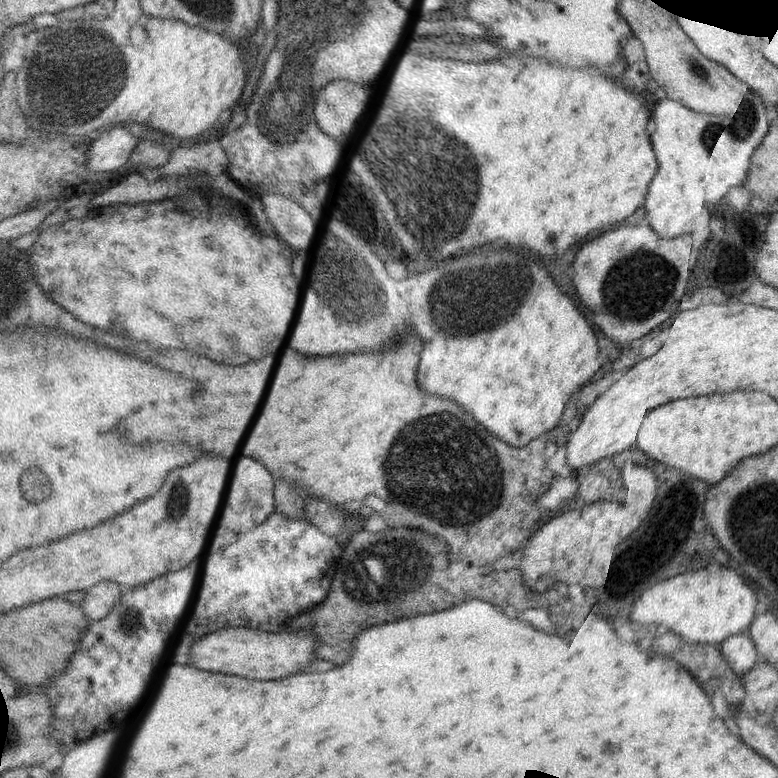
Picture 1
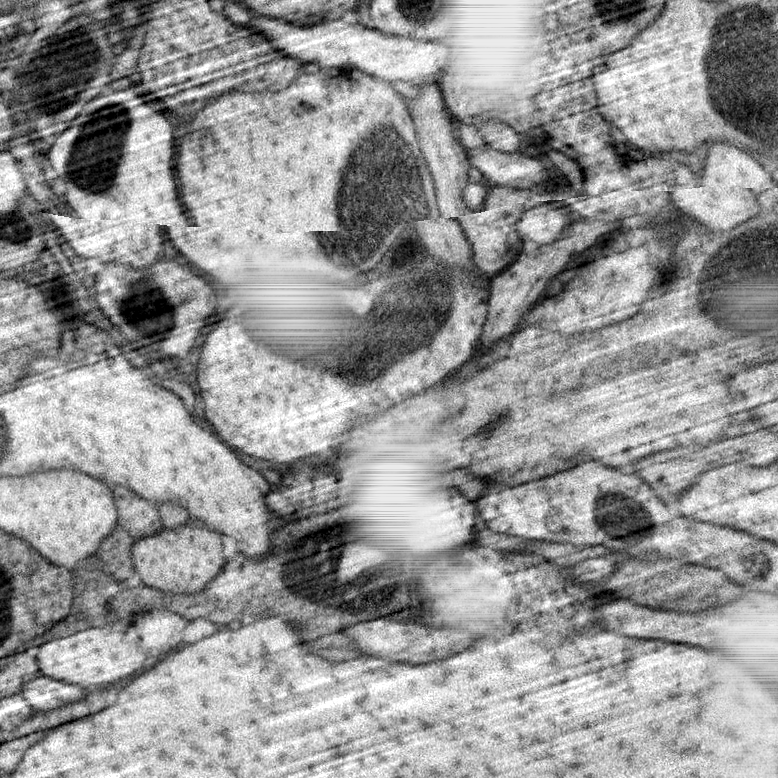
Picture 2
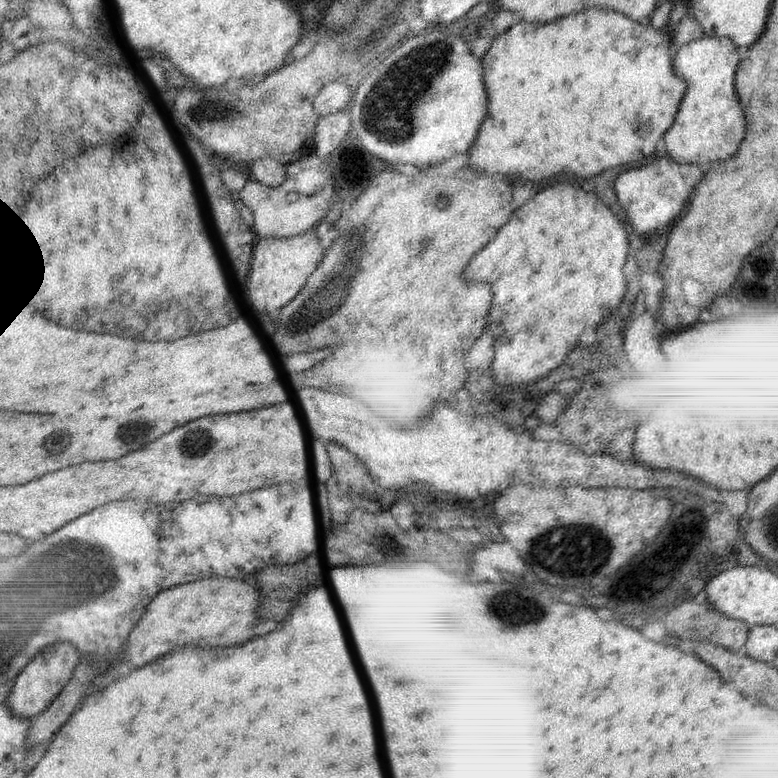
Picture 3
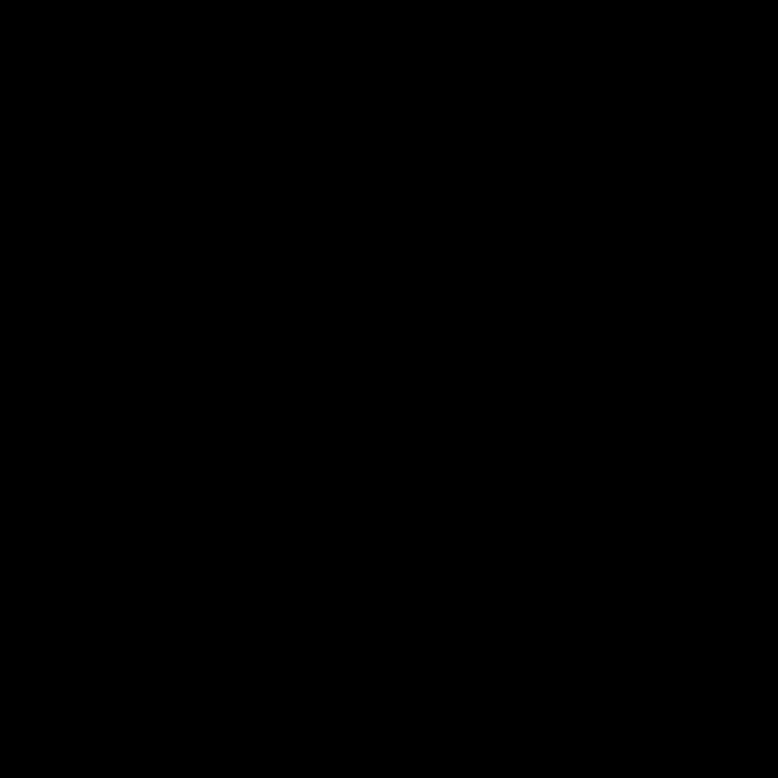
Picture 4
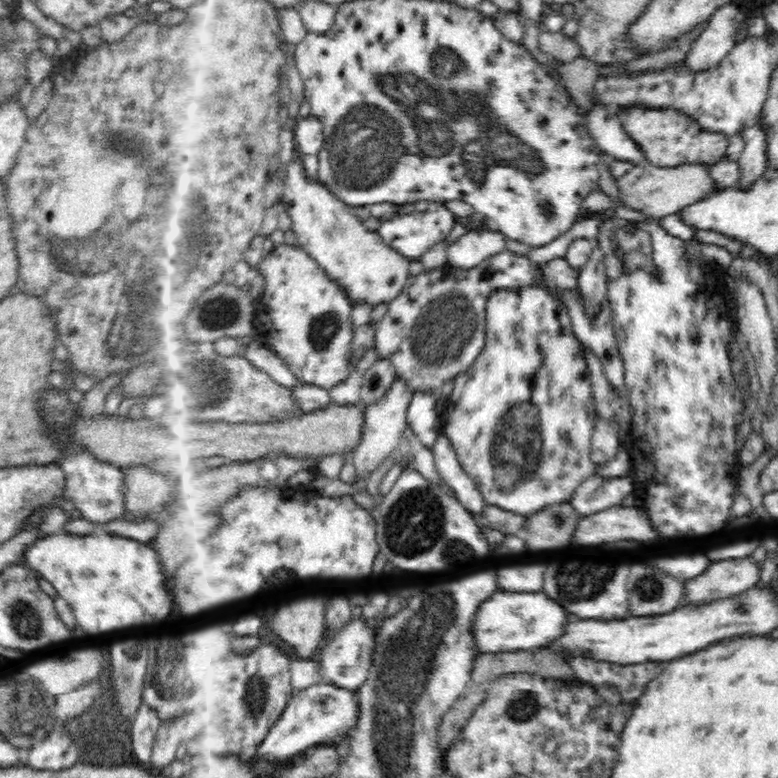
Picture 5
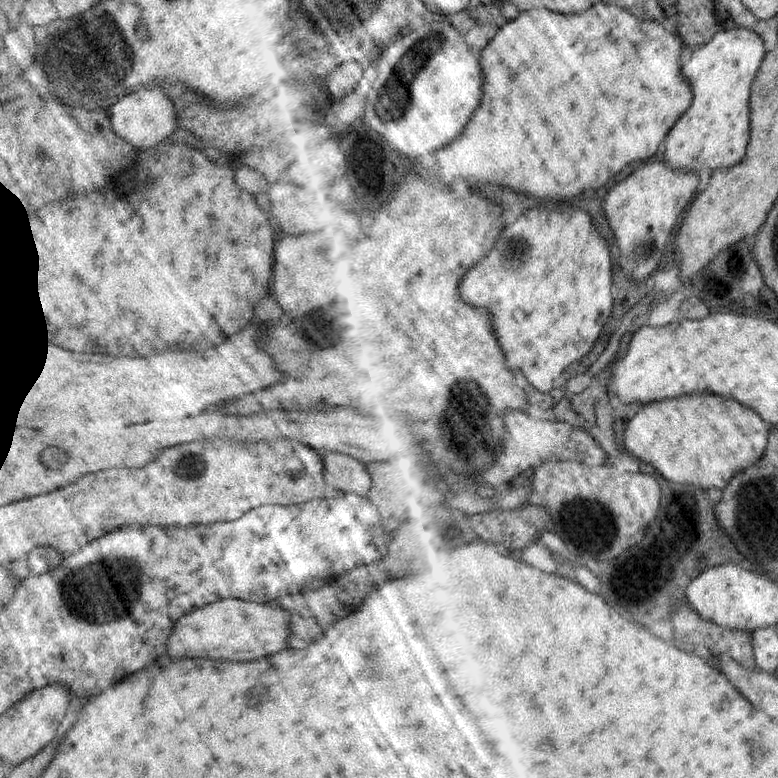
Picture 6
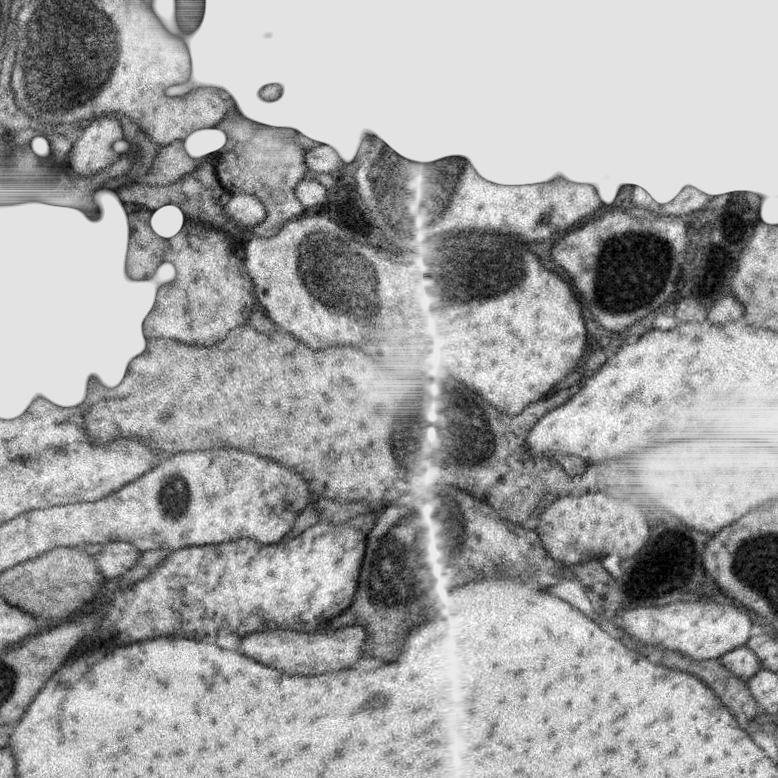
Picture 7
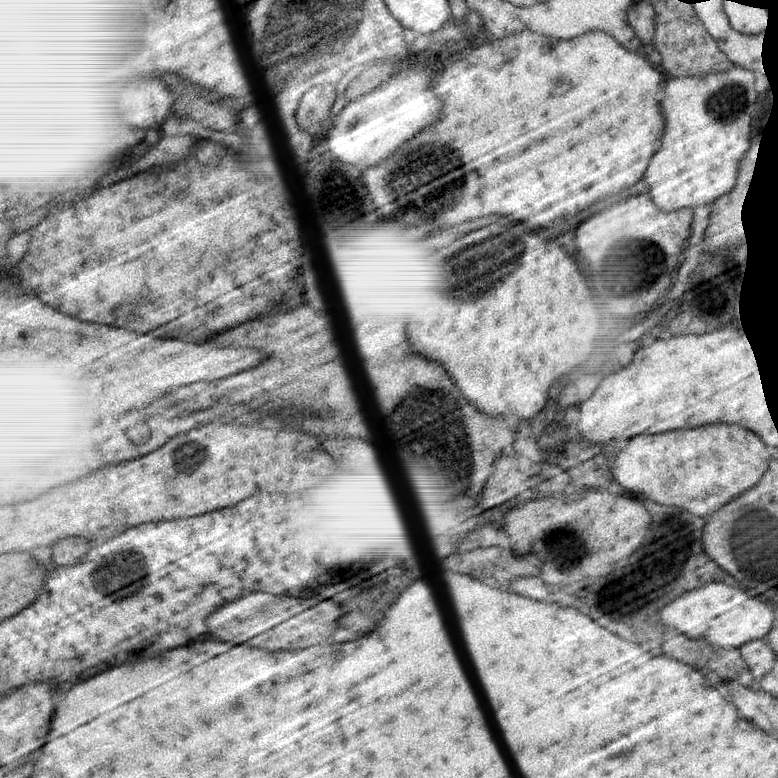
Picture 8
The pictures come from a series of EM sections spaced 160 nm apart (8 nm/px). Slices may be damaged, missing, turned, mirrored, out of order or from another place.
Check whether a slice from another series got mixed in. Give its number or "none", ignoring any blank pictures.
5

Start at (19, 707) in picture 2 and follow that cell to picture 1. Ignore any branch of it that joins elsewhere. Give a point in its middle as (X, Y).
(764, 689)

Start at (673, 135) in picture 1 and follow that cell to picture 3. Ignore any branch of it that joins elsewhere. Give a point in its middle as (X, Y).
(710, 120)

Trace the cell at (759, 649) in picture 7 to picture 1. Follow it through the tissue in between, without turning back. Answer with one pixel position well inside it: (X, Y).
(773, 642)

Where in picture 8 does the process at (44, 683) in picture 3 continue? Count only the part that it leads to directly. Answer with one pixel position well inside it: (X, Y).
(17, 728)

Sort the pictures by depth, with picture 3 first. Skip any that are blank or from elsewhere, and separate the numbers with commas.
3, 6, 8, 1, 7, 2

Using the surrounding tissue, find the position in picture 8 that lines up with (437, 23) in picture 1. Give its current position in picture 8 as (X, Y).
(434, 39)

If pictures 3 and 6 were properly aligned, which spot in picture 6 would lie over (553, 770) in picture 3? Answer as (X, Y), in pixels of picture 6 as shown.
(565, 761)

